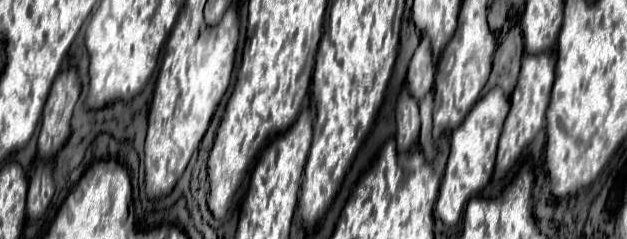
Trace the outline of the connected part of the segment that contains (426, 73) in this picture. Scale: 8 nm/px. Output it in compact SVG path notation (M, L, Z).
M423 36L419 48L415 50L409 72L407 72L407 88L415 100L421 100L427 92L431 92L435 80L435 62L429 48L429 38Z

